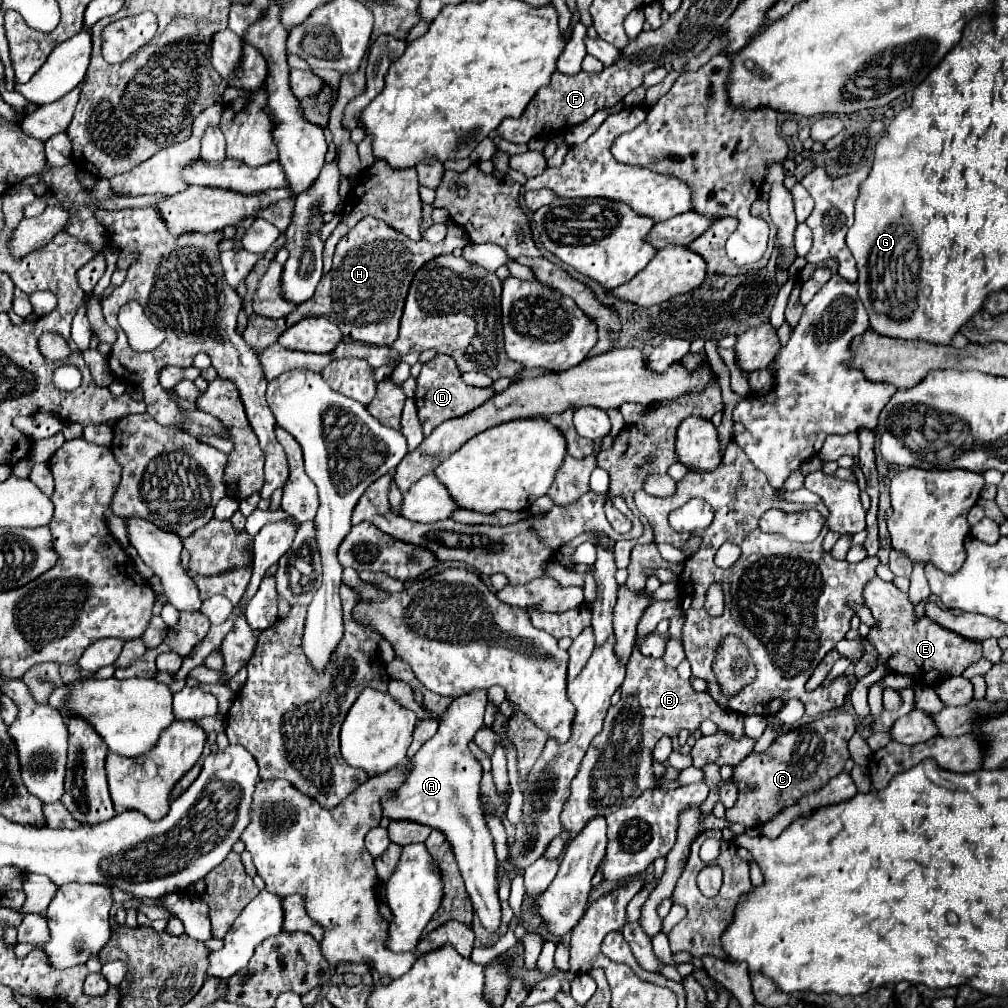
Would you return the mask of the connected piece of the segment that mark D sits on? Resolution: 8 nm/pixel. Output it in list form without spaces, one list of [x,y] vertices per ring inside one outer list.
[[[437,354],[431,362],[425,362],[421,368],[421,374],[417,378],[417,392],[415,392],[415,404],[419,410],[419,420],[423,426],[423,434],[429,436],[431,430],[435,426],[439,426],[445,420],[451,418],[459,418],[475,408],[479,408],[481,404],[485,404],[489,398],[495,396],[493,388],[475,388],[475,386],[467,386],[457,372],[455,360],[447,354]]]

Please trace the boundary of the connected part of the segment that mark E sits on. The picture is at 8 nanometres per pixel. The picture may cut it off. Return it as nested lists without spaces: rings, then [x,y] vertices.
[[[876,576],[873,580],[867,583],[867,588],[863,592],[865,596],[865,604],[867,608],[873,612],[873,618],[879,622],[879,636],[867,636],[869,644],[875,648],[877,652],[877,662],[873,668],[877,666],[885,666],[889,672],[893,674],[903,674],[903,676],[911,676],[915,680],[915,686],[937,686],[939,682],[943,682],[945,678],[951,678],[951,676],[961,676],[963,670],[981,660],[983,654],[981,654],[981,642],[975,642],[975,640],[969,640],[957,632],[951,632],[943,626],[939,626],[937,622],[929,620],[927,616],[921,616],[917,618],[915,614],[915,606],[913,602],[909,600],[909,596],[905,592],[901,592],[893,582],[885,582]]]

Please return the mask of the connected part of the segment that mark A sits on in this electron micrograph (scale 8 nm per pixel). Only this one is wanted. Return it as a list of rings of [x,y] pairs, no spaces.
[[[485,690],[469,692],[449,704],[449,708],[441,714],[437,734],[427,740],[411,758],[413,770],[403,788],[399,788],[399,794],[395,798],[383,800],[383,814],[399,820],[419,820],[421,824],[439,828],[447,836],[475,914],[479,916],[487,932],[497,934],[501,926],[501,902],[497,896],[497,858],[493,850],[493,838],[483,820],[483,804],[479,796],[479,780],[483,770],[479,760],[469,752],[469,742],[473,740],[475,732],[483,728],[485,706]]]

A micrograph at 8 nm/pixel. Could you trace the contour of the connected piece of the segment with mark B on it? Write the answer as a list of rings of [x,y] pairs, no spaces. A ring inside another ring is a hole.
[[[679,600],[653,602],[637,628],[637,640],[627,662],[627,676],[621,686],[621,700],[609,708],[603,730],[593,738],[587,754],[581,760],[579,772],[571,782],[571,794],[563,804],[561,824],[563,832],[575,836],[587,820],[595,816],[609,816],[611,812],[633,804],[643,788],[655,786],[653,758],[651,752],[661,736],[677,736],[681,730],[695,732],[703,720],[713,720],[719,730],[731,732],[733,736],[743,736],[743,716],[731,710],[719,708],[719,704],[709,696],[709,692],[693,690],[689,680],[681,680],[677,670],[667,666],[663,660],[651,660],[641,654],[639,646],[643,640],[655,632],[663,618],[681,616]]]

